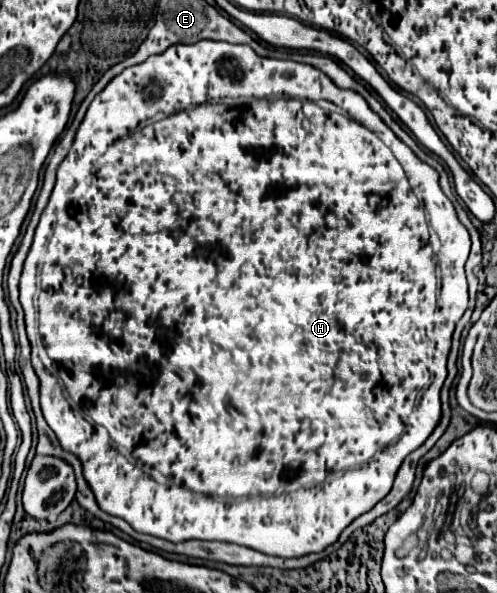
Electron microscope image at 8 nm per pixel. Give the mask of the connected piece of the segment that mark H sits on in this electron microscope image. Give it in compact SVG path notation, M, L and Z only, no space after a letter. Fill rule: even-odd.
M204 40L192 46L188 44L170 46L164 54L152 56L142 64L126 68L92 100L86 112L86 118L78 128L74 144L66 160L58 168L54 192L50 196L46 210L42 212L40 224L34 234L32 250L29 251L24 262L22 272L26 272L24 274L26 280L22 284L22 302L28 302L28 306L30 302L30 308L27 308L26 305L26 308L23 309L24 320L32 351L31 363L40 378L40 404L42 404L44 418L48 426L54 430L54 434L58 436L62 448L80 458L84 478L88 486L92 488L100 510L104 510L106 514L124 518L136 532L164 538L170 542L216 540L216 542L240 544L240 546L258 550L262 554L268 554L268 556L300 558L306 554L322 552L330 544L334 544L340 532L352 520L372 510L390 492L394 476L402 460L424 444L424 440L434 432L434 428L438 426L442 418L440 390L448 376L446 360L448 360L448 352L452 344L452 332L456 328L456 322L462 318L468 306L468 286L466 286L464 264L470 254L470 236L468 236L468 230L460 224L452 202L442 192L438 184L438 172L432 166L424 164L402 140L398 140L388 130L390 128L370 109L360 94L350 89L338 88L318 68L300 64L294 60L262 58L246 44L238 46L238 44L212 42L212 40ZM32 317L38 317L38 323L37 321L34 323ZM64 390L68 390L72 400L64 396Z

